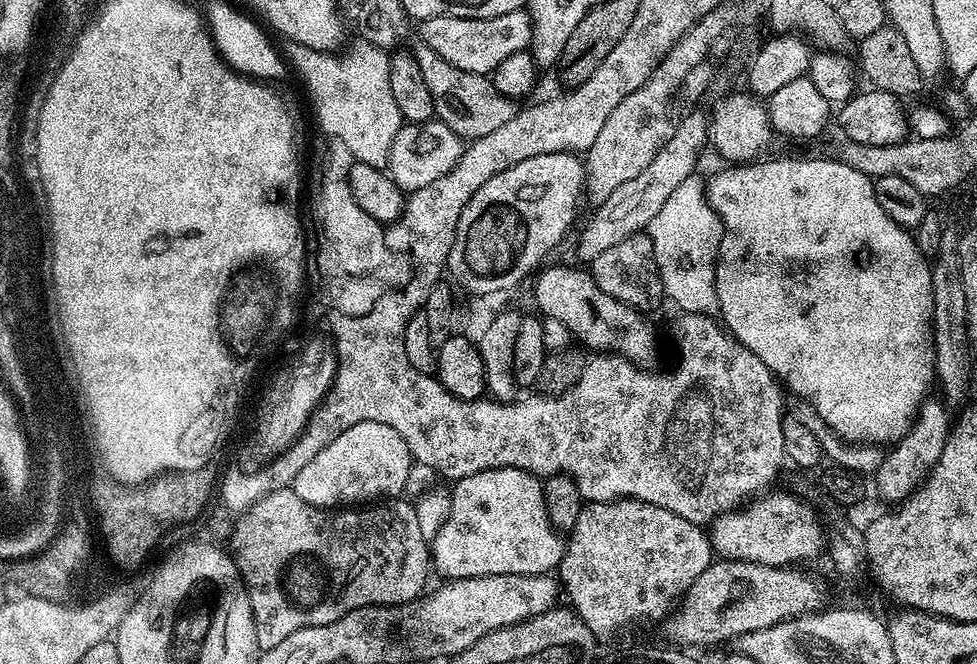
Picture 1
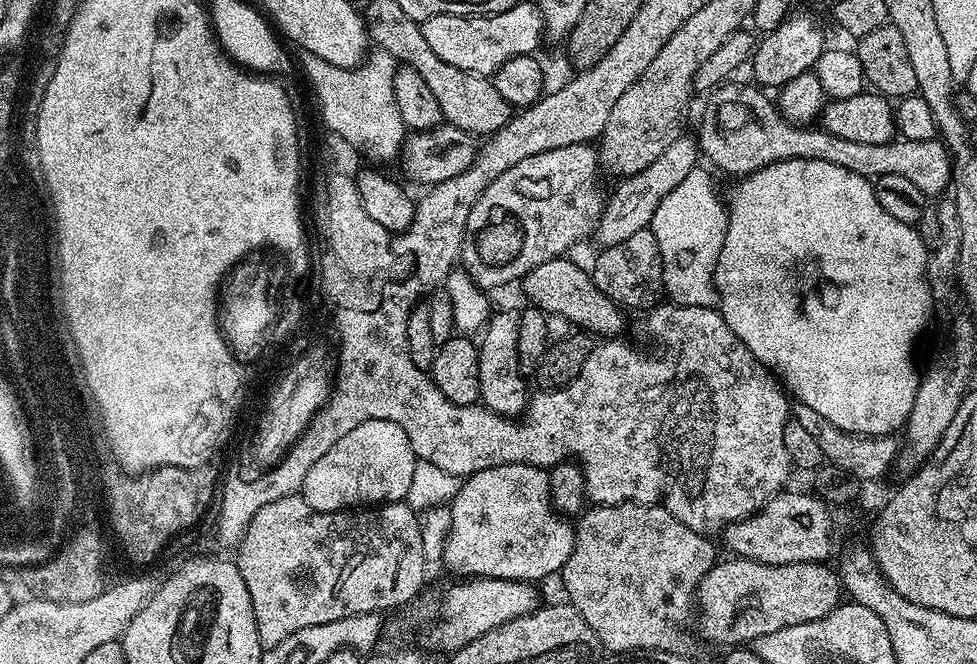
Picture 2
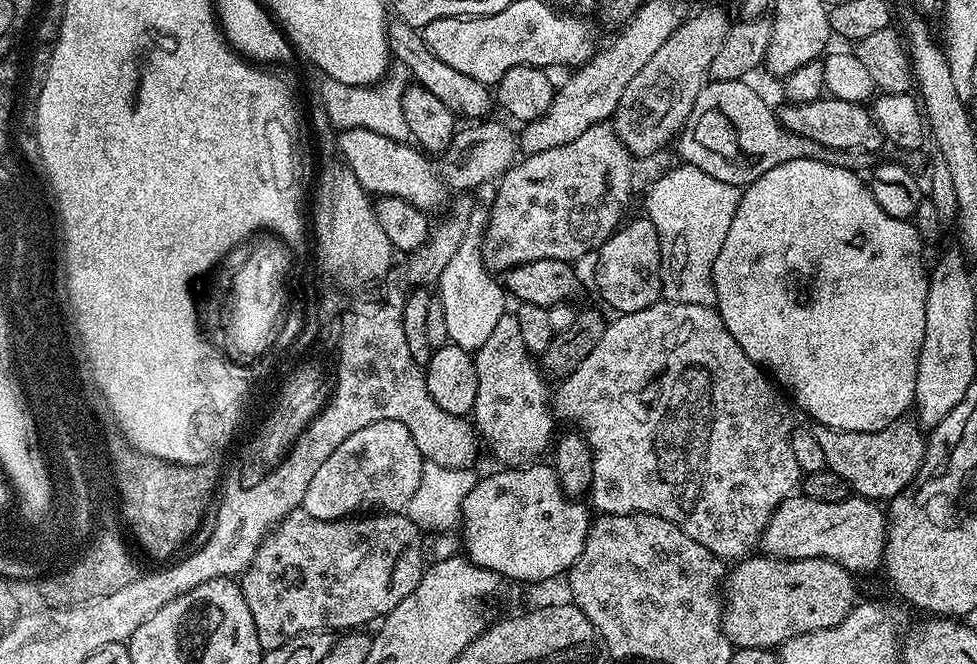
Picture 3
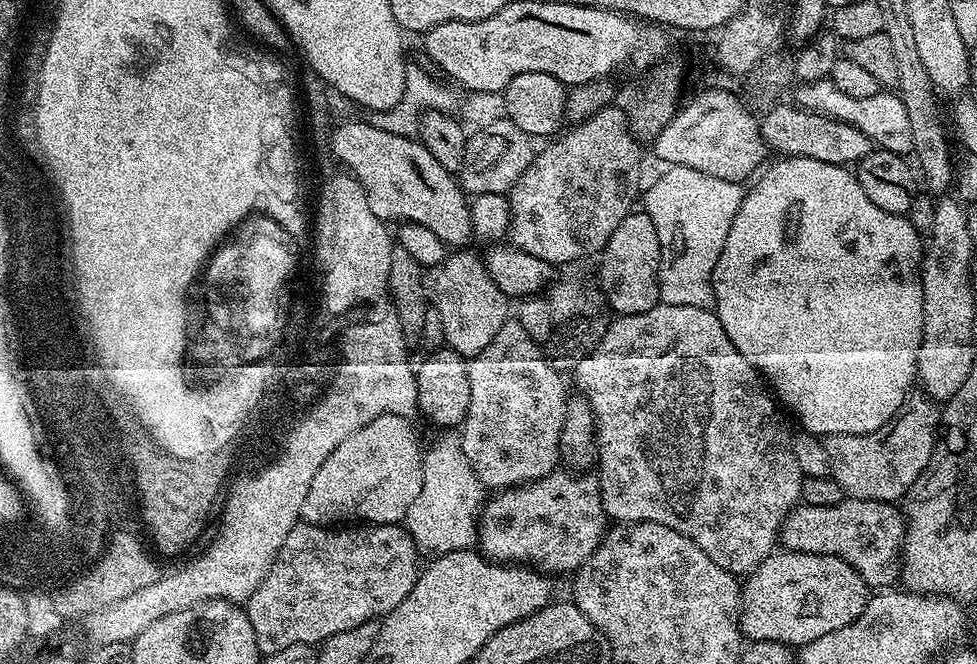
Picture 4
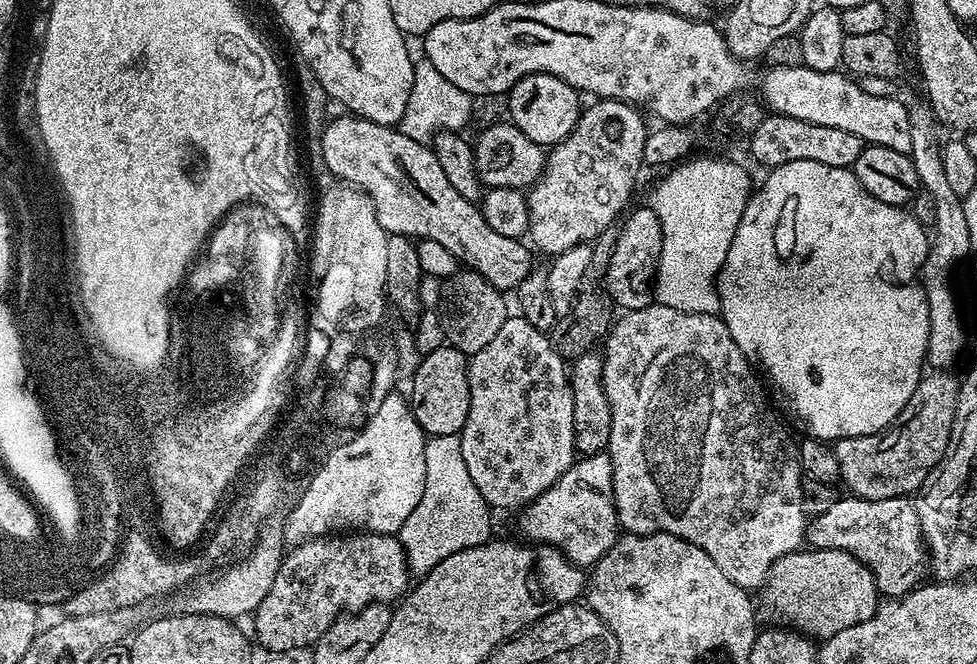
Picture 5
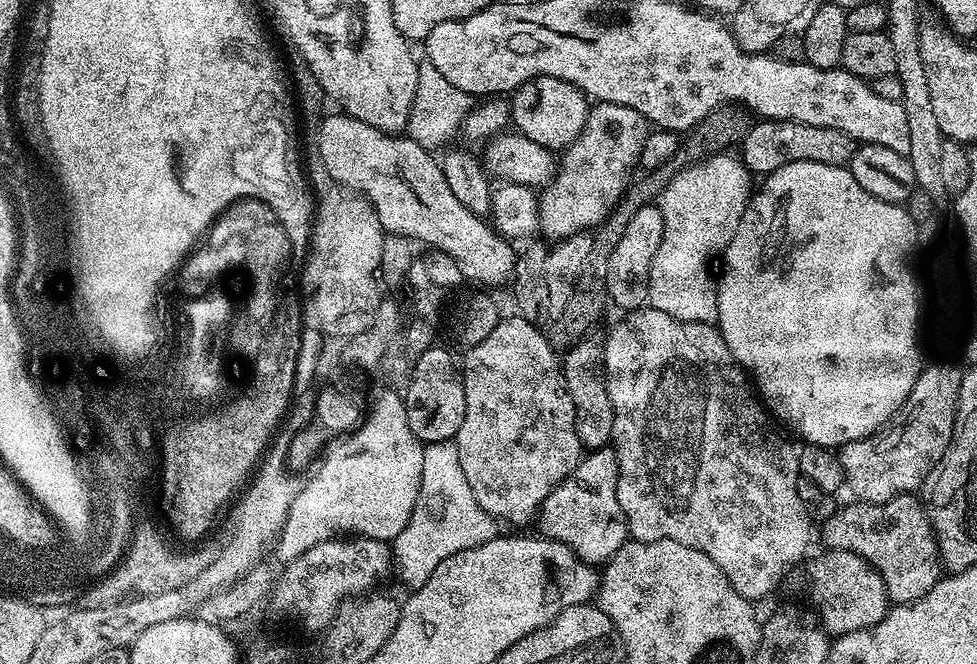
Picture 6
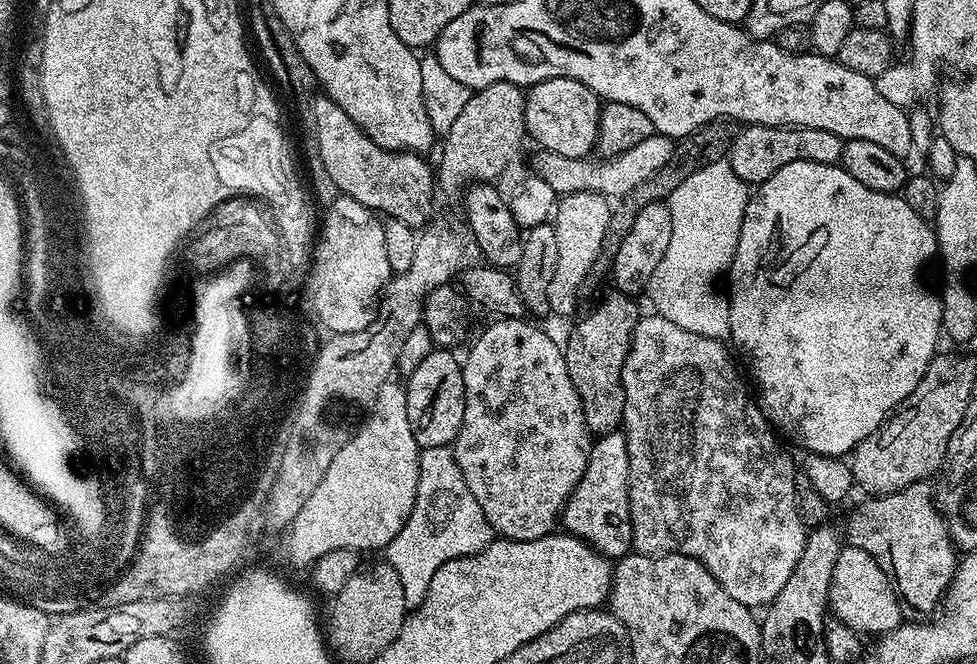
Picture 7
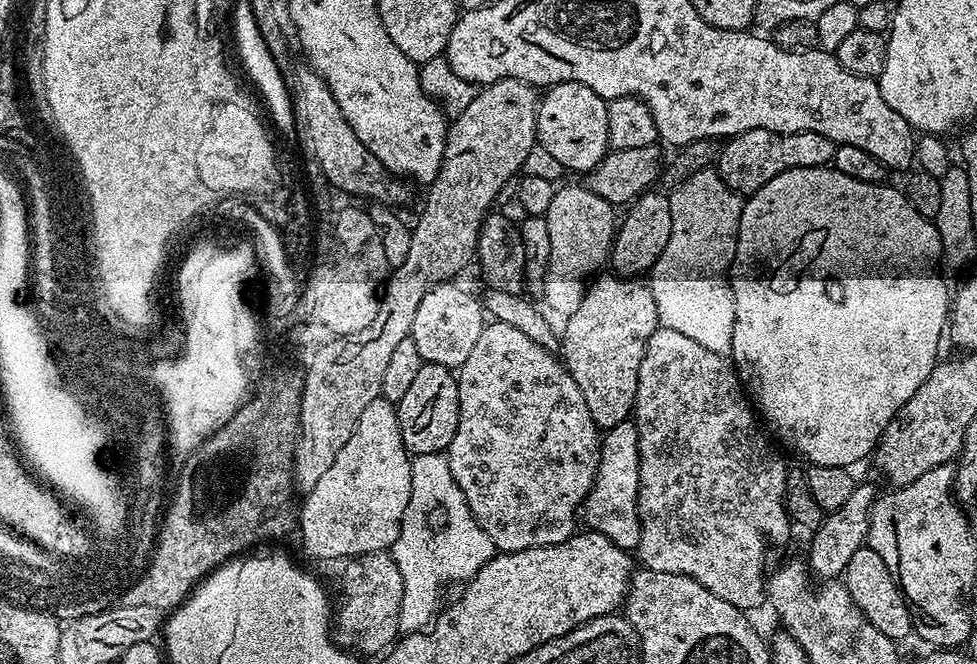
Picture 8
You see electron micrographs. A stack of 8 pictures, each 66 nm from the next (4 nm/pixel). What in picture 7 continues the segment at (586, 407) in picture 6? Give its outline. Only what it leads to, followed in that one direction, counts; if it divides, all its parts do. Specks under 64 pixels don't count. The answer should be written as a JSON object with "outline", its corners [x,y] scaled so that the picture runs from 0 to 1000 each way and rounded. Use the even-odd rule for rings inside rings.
{"outline":[[[629,437],[611,461],[607,470],[602,470],[585,494],[581,514],[576,514],[579,557],[583,563],[583,575],[588,575],[588,587],[592,587],[592,599],[596,605],[596,617],[600,630],[603,652],[615,658],[621,651],[632,649],[639,636],[639,581],[637,578],[637,551],[641,545],[643,523],[647,514],[647,500],[651,483],[655,480],[656,465],[651,465],[652,453],[646,446]]]}

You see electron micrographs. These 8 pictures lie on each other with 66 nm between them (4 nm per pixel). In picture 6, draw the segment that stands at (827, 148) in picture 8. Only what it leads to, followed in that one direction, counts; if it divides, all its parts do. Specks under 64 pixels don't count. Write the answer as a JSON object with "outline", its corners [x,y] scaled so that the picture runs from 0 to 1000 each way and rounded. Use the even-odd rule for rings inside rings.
{"outline":[[[779,179],[771,185],[759,215],[759,239],[771,262],[785,262],[809,244],[841,244],[841,250],[865,252],[876,230],[877,212],[862,196],[850,196],[845,190],[829,190],[812,181]]]}

